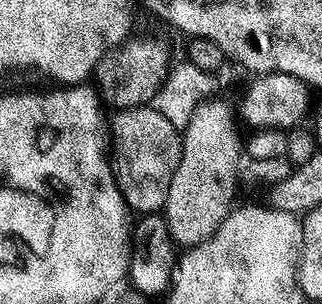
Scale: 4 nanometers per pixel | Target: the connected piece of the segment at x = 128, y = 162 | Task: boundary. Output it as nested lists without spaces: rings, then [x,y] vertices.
[[[152,105],[123,107],[115,110],[113,115],[108,123],[108,154],[114,169],[114,180],[126,206],[134,213],[161,212],[166,205],[168,185],[172,185],[172,173],[176,173],[176,165],[180,165],[182,156],[182,137],[179,128],[174,127],[172,121],[168,121],[168,117],[162,116]]]

